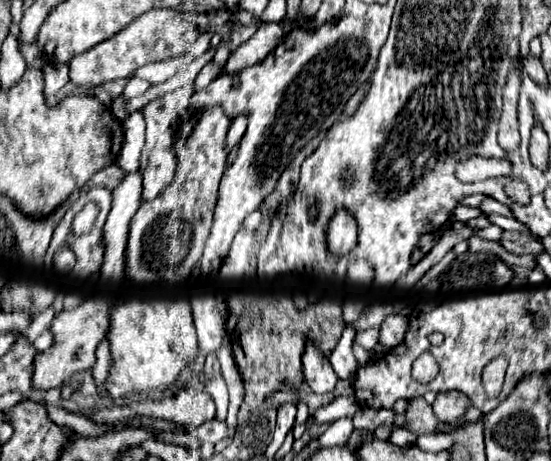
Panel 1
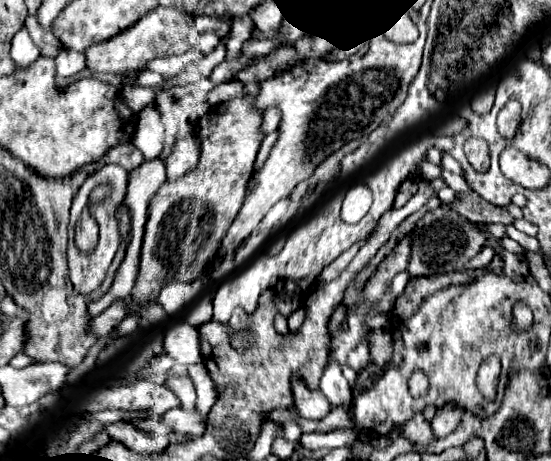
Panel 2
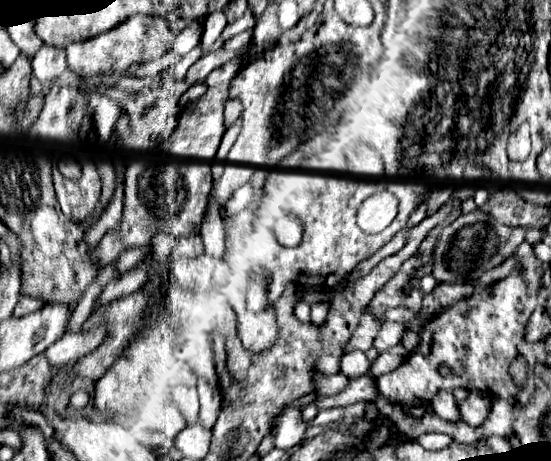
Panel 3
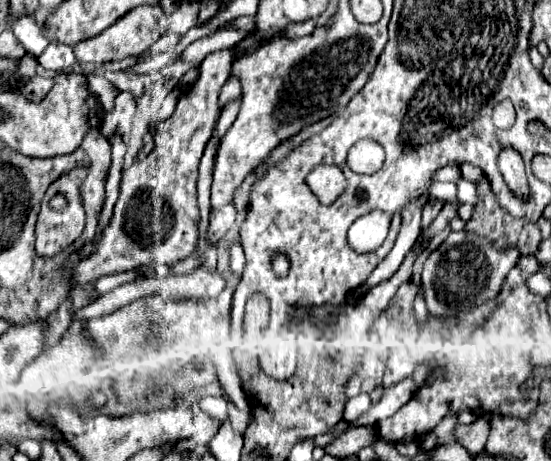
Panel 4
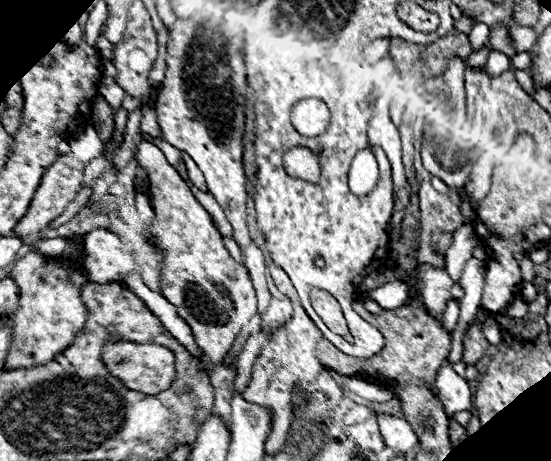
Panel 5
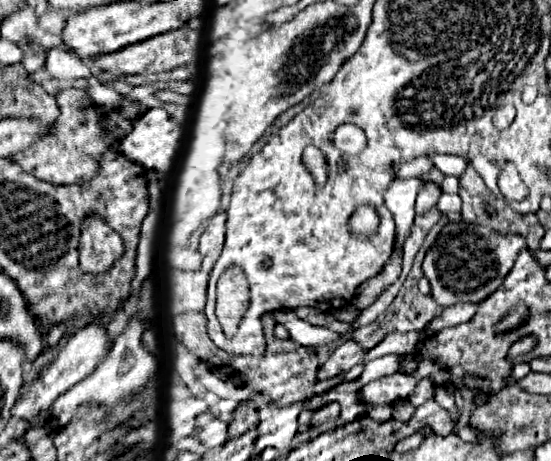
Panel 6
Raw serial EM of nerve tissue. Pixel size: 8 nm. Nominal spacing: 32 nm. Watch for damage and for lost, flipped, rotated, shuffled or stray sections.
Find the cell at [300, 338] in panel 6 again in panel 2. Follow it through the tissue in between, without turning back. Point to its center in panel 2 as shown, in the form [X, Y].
[294, 322]

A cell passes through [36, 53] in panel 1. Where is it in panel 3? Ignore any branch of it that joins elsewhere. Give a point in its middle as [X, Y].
[20, 30]

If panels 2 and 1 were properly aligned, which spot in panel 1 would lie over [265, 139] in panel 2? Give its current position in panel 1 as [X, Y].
[234, 144]

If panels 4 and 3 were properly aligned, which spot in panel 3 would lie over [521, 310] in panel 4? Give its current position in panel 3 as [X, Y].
[530, 276]

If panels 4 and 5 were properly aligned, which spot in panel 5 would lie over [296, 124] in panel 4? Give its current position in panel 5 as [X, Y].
[236, 137]

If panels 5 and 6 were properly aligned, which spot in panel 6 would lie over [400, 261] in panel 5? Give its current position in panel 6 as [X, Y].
[346, 318]

